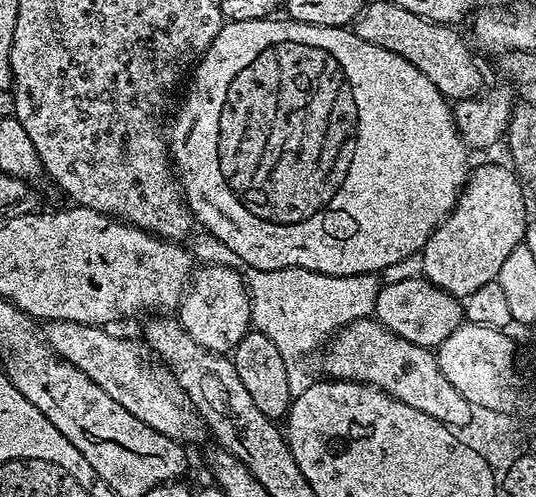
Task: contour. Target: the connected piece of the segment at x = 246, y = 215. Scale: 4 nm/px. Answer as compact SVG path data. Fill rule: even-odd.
M289 19L278 20L226 21L216 39L212 39L206 52L193 66L190 90L178 113L178 122L175 125L173 122L168 149L195 222L205 232L216 235L216 239L220 239L239 262L250 265L251 270L307 269L324 275L378 275L402 259L421 254L434 228L454 209L468 176L468 146L462 142L454 125L451 102L435 85L428 83L412 63L360 39L357 32L349 28L316 27Z

